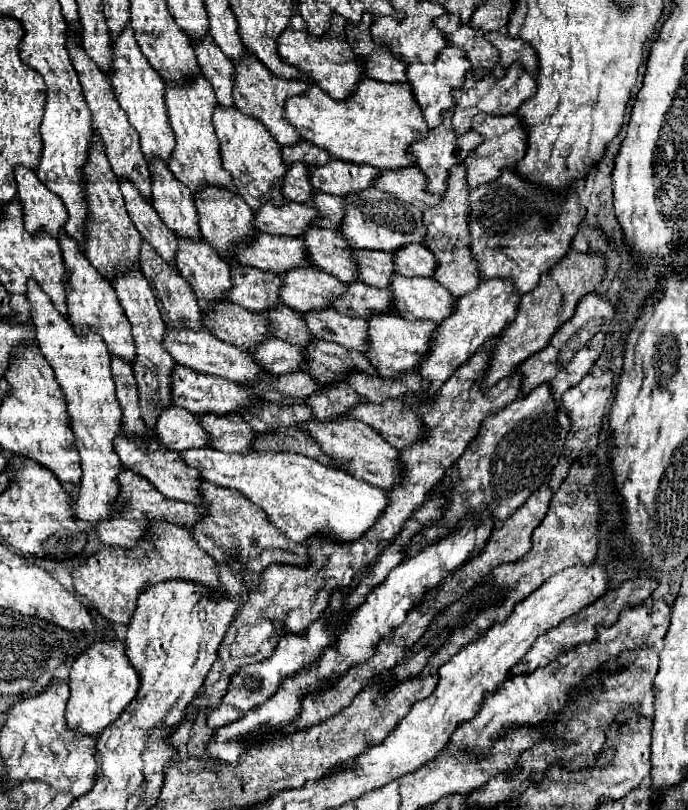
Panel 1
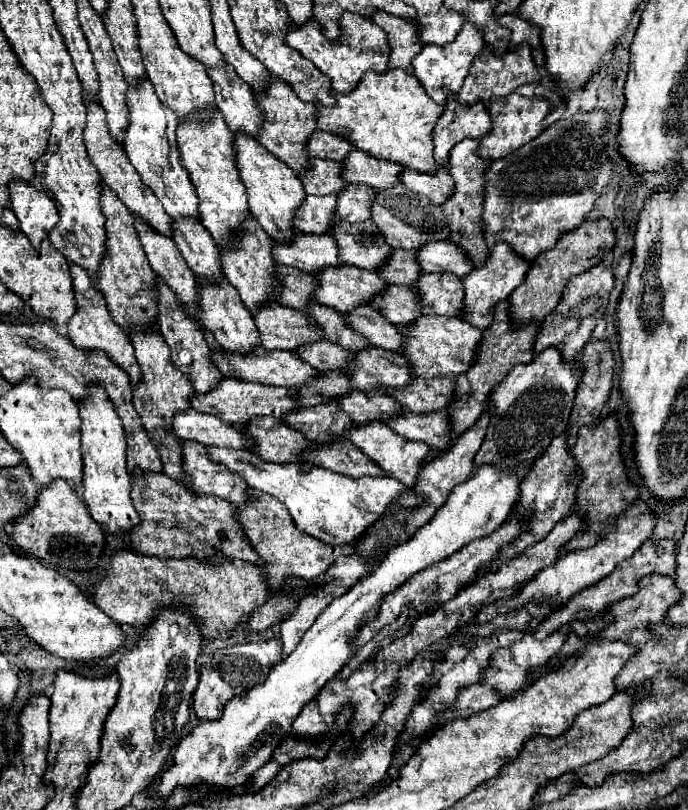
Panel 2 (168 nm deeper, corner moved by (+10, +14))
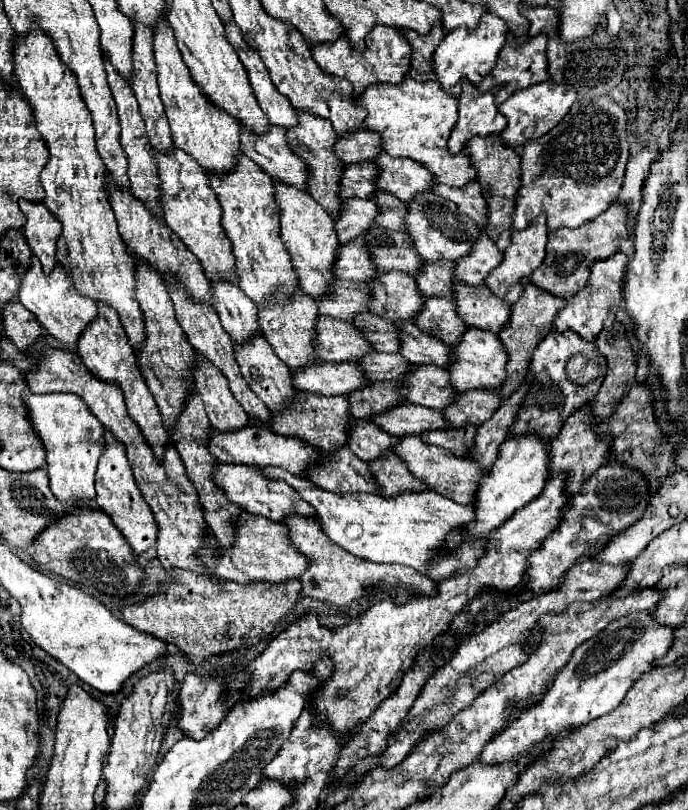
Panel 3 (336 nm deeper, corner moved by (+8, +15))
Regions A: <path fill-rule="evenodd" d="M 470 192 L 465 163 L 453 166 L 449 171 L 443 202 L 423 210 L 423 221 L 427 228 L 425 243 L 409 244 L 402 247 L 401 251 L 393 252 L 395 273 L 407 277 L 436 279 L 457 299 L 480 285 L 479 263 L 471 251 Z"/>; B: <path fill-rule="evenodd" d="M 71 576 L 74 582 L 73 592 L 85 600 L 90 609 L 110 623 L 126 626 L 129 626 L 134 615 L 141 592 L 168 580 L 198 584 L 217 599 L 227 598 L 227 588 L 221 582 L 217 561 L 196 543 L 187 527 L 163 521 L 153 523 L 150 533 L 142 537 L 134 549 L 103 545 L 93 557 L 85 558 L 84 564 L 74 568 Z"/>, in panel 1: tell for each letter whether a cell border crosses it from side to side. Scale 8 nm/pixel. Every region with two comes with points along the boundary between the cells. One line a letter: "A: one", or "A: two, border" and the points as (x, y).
A: two, border (422, 244), (434, 252), (438, 262), (432, 277)
B: one

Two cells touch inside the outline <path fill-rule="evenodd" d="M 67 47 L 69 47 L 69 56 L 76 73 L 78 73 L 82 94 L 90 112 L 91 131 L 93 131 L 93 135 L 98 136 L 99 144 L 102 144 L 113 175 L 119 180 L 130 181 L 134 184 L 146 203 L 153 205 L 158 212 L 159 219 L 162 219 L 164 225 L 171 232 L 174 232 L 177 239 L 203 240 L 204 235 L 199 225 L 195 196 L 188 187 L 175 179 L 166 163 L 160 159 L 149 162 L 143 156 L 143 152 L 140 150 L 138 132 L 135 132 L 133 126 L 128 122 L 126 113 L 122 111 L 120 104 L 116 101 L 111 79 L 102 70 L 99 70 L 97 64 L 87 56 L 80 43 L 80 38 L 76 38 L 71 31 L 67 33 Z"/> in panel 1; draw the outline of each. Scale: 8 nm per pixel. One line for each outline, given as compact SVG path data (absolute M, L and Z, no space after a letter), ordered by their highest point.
M71 31L67 33L67 47L69 47L69 56L76 73L78 73L82 94L90 112L91 131L93 131L93 135L98 136L99 144L102 144L113 175L119 180L130 181L146 200L146 203L153 205L153 177L151 177L148 168L150 162L140 150L138 132L135 132L133 126L128 122L126 113L122 111L120 104L116 101L111 79L102 70L99 70L97 64L87 56L80 43L80 38L76 38Z
M154 159L148 168L153 177L153 207L159 219L177 239L203 240L195 196L190 189L175 179L162 160Z

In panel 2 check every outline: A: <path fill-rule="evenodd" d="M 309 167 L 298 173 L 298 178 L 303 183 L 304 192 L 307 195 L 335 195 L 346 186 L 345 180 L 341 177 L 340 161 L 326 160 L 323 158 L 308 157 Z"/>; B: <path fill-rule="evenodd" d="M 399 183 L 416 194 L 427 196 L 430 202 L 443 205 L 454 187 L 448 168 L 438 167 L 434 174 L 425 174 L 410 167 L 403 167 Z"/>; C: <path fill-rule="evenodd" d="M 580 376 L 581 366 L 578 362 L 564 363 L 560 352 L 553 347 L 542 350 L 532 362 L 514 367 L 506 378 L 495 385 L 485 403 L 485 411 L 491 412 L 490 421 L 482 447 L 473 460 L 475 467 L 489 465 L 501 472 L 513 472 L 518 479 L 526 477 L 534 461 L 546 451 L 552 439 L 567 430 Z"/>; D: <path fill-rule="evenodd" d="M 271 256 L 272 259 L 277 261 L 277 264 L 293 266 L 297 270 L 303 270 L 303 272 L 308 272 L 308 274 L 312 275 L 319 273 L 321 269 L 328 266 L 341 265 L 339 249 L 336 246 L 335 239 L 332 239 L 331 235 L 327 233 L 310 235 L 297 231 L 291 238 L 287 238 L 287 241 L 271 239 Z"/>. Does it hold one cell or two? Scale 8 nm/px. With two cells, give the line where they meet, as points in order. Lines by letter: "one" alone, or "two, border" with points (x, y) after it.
A: one
B: one
C: one
D: one

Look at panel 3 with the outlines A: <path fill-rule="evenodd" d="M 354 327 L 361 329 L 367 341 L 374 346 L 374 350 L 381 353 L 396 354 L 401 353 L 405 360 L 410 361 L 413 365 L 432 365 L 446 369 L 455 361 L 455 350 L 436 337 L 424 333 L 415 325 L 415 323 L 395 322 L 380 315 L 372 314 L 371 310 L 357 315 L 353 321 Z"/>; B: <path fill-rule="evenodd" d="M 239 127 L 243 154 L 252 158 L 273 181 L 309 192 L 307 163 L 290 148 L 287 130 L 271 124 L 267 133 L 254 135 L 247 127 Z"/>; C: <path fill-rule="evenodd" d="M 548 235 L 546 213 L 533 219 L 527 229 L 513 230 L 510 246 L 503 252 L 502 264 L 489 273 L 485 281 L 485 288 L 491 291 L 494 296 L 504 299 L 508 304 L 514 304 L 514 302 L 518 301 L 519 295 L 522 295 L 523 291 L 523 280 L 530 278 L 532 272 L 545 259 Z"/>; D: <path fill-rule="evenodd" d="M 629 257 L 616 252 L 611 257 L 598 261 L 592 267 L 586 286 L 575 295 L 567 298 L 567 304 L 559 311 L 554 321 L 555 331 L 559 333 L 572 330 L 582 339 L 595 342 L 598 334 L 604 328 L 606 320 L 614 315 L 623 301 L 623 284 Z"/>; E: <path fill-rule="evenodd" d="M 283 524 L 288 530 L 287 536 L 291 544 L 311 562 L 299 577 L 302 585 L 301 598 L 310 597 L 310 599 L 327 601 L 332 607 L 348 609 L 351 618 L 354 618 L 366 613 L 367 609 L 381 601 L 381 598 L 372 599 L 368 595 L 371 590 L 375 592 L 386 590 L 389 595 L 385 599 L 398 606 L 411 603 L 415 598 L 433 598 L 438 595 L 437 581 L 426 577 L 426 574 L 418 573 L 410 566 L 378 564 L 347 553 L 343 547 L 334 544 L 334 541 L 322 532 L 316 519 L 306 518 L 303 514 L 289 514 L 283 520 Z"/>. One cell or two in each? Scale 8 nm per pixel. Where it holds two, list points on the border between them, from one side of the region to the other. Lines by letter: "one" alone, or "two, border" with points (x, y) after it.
A: two, border (395, 322), (394, 324), (399, 329), (399, 351)
B: one
C: one
D: one
E: one

